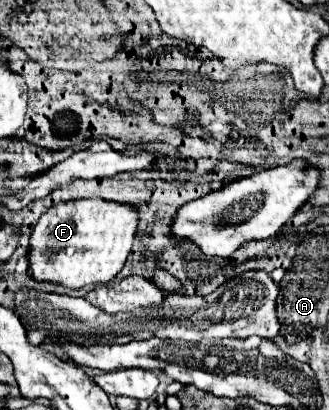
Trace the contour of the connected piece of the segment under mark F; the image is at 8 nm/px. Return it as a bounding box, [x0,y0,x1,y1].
[28,199,138,289]

